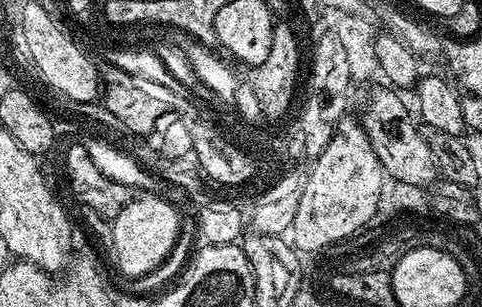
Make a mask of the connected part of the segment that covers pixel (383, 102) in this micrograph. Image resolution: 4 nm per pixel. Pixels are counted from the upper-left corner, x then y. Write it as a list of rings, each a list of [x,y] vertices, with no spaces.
[[[382,88],[373,90],[363,105],[361,124],[365,135],[369,135],[369,143],[373,151],[377,151],[377,159],[382,163],[383,172],[390,180],[429,186],[437,177],[435,160],[429,151],[429,143],[425,143],[412,110],[410,113],[406,103],[399,98],[402,96],[394,88]]]

